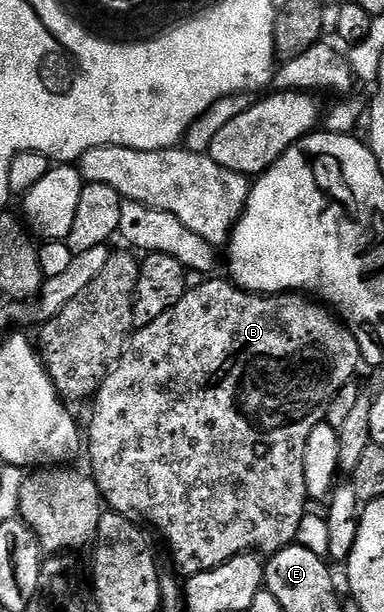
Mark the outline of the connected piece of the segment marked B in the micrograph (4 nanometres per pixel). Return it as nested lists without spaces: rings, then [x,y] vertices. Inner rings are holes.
[[[213,279],[200,280],[203,282],[196,289],[195,286],[188,288],[185,296],[169,307],[165,315],[153,319],[153,323],[138,326],[132,332],[122,357],[107,374],[93,398],[95,410],[91,413],[91,426],[85,429],[85,453],[91,456],[89,473],[94,477],[104,502],[116,513],[152,521],[159,528],[160,535],[167,540],[172,563],[180,569],[180,574],[187,577],[210,573],[242,553],[258,551],[270,555],[281,551],[286,545],[296,544],[301,519],[309,512],[305,479],[305,451],[309,434],[313,427],[324,424],[329,403],[333,403],[337,391],[341,391],[345,383],[353,380],[356,376],[354,373],[361,366],[357,339],[346,324],[318,300],[295,291],[278,295],[248,293],[230,279],[209,280]]]

